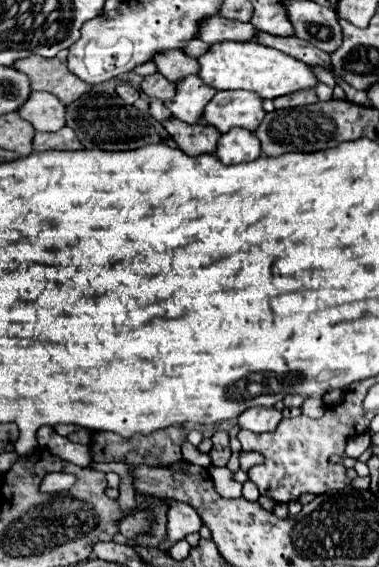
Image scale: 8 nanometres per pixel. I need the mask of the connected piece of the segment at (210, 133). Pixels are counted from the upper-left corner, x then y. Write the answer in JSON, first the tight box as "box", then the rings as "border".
{"box":[162,118,220,156],"border":[[[168,118],[162,122],[172,140],[178,144],[182,152],[188,156],[196,154],[212,154],[216,150],[220,130],[210,124],[184,124],[176,118]]]}

